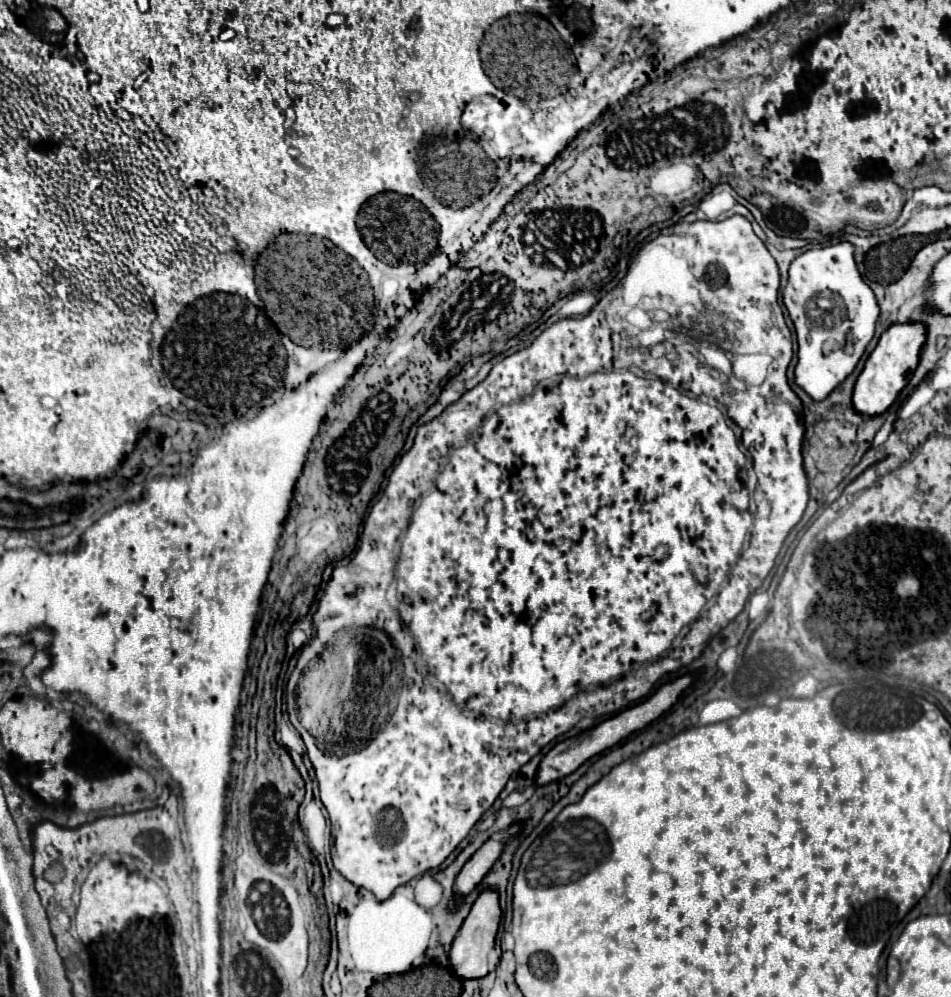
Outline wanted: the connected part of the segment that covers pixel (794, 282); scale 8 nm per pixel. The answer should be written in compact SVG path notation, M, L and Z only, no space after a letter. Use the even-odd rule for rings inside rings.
M839 241L823 249L801 253L789 267L789 283L783 291L783 301L795 323L799 343L795 383L815 401L821 401L853 373L875 335L875 323L881 313L873 289L861 279L853 245Z

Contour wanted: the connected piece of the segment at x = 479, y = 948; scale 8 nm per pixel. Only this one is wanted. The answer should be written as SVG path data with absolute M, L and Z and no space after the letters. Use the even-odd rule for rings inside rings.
M485 889L479 893L477 901L473 903L467 919L463 921L463 927L459 935L455 937L451 951L449 951L449 961L455 973L463 979L473 979L473 977L483 977L489 973L487 967L487 955L495 945L495 935L501 923L501 907L499 907L499 893L495 889Z

